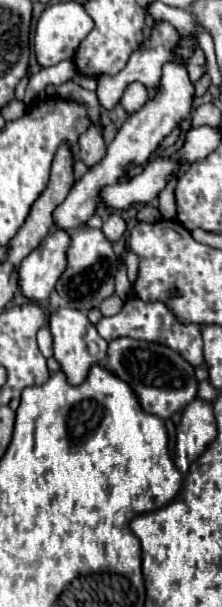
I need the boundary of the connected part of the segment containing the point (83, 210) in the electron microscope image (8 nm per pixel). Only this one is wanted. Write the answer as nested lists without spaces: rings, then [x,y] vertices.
[[[166,64],[162,68],[162,84],[160,84],[156,96],[152,100],[148,100],[142,106],[142,110],[128,116],[128,120],[118,130],[116,138],[108,144],[104,158],[98,164],[94,164],[92,168],[88,168],[88,172],[80,180],[74,182],[66,200],[62,204],[58,204],[52,214],[54,226],[60,230],[74,230],[78,226],[84,226],[96,214],[98,206],[102,204],[102,198],[100,198],[102,188],[118,184],[118,180],[126,174],[128,166],[132,166],[132,164],[146,166],[148,158],[156,150],[156,146],[176,128],[178,122],[182,122],[190,114],[192,100],[194,100],[194,86],[188,80],[186,68],[182,64]]]

